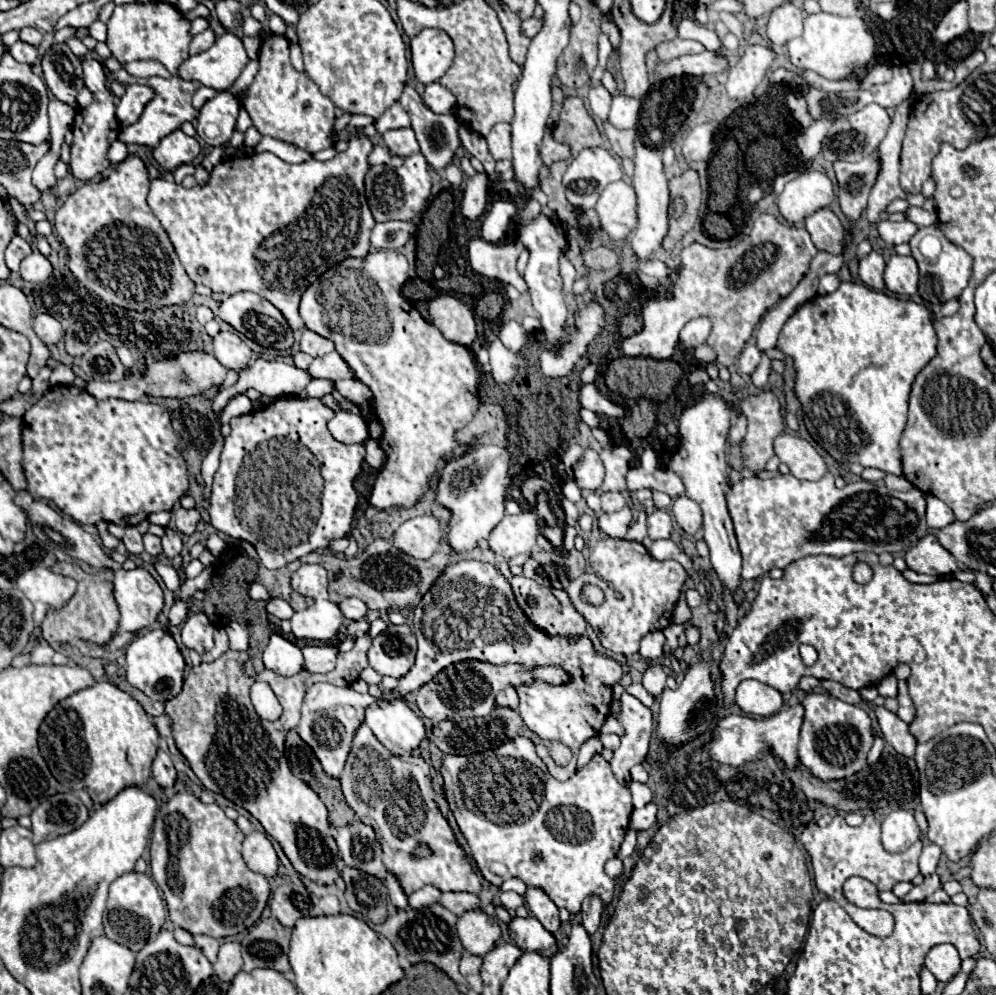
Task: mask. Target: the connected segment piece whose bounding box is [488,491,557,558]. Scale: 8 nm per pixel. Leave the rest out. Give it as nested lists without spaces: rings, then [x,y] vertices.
[[[542,491],[538,494],[536,506],[530,510],[524,510],[516,516],[504,516],[502,522],[492,530],[488,542],[490,548],[504,558],[516,556],[516,554],[528,554],[532,552],[536,538],[540,536],[540,524],[556,526],[557,519],[552,514],[547,494]]]

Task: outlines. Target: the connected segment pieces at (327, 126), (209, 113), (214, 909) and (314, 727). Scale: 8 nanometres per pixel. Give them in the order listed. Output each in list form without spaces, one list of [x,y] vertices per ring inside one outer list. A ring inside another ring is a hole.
[[[282,34],[264,36],[258,62],[260,70],[254,82],[240,98],[242,108],[250,114],[252,124],[258,128],[258,132],[264,136],[292,142],[310,154],[334,146],[334,142],[338,140],[338,134],[334,132],[336,106],[328,96],[320,92],[318,84],[306,72],[298,72],[290,64],[288,38]]]
[[[218,92],[200,108],[196,132],[210,146],[226,146],[236,128],[240,104],[230,92]]]
[[[178,792],[160,808],[152,830],[150,864],[152,878],[164,892],[170,920],[176,926],[188,930],[194,936],[206,934],[212,938],[224,938],[246,930],[260,918],[270,896],[270,884],[262,874],[252,872],[246,866],[242,858],[242,840],[244,832],[234,820],[224,814],[224,810],[216,802],[204,804],[190,792]]]
[[[320,682],[308,688],[304,696],[304,704],[302,704],[302,718],[300,718],[300,724],[296,726],[296,732],[314,750],[316,758],[320,760],[328,776],[334,776],[334,778],[340,776],[344,768],[344,760],[350,752],[352,736],[356,728],[360,726],[360,722],[364,720],[364,710],[372,702],[374,698],[370,694],[358,694],[350,686],[338,688],[338,686]]]

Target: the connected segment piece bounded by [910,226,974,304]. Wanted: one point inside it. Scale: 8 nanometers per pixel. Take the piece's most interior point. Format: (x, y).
(954, 265)

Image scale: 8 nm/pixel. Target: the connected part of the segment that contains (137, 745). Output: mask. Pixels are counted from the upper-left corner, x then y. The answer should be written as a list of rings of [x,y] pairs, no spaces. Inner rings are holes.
[[[96,682],[58,702],[40,724],[38,746],[52,776],[70,790],[86,790],[94,804],[106,804],[126,786],[142,786],[150,778],[150,766],[158,750],[158,732],[140,704],[110,682]]]

